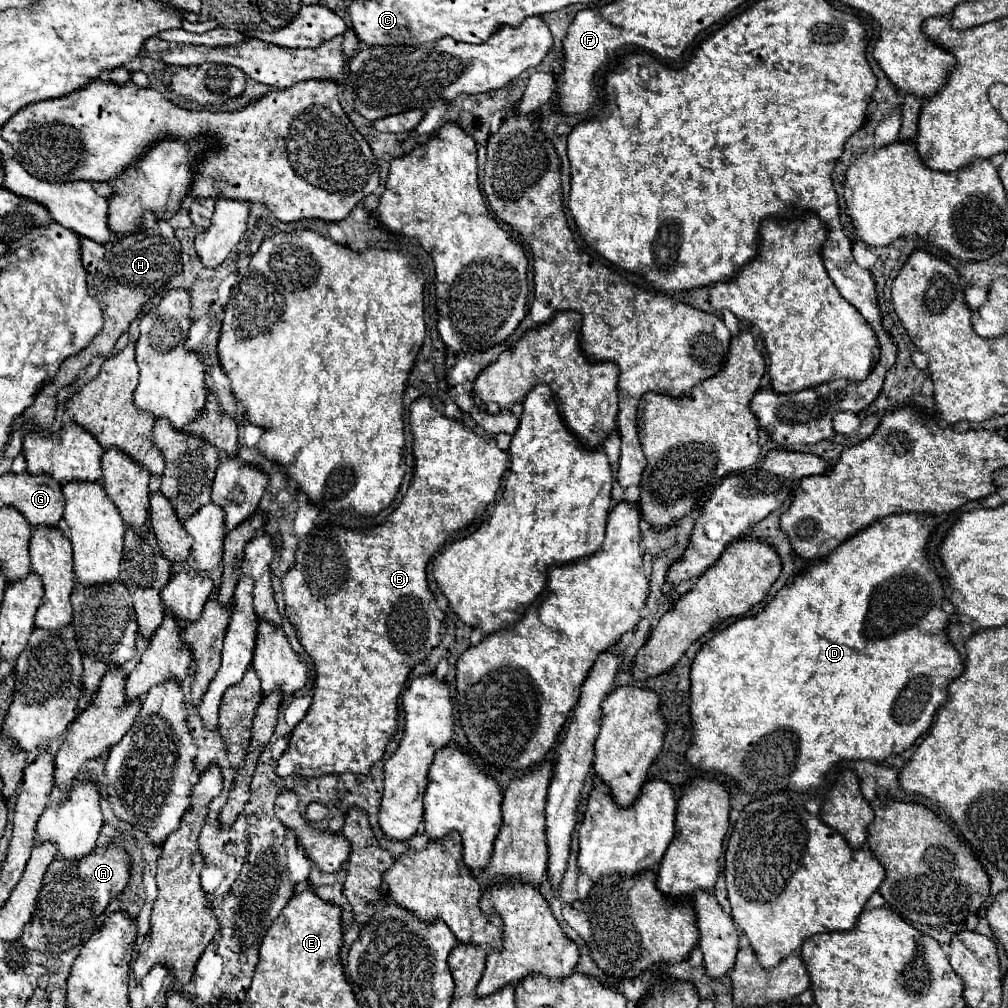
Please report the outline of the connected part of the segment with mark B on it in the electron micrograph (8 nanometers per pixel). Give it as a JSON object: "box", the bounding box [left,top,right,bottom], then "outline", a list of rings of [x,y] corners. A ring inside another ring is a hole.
{"box":[276,396,508,778],"outline":[[[420,396],[410,406],[410,428],[412,428],[412,434],[414,434],[416,466],[414,466],[412,484],[410,484],[406,496],[402,498],[402,502],[398,504],[398,508],[386,518],[386,522],[382,522],[378,526],[372,526],[372,528],[366,528],[366,530],[346,530],[338,522],[316,524],[314,530],[304,540],[300,540],[300,544],[296,548],[296,564],[282,578],[284,600],[286,600],[286,616],[292,622],[292,626],[296,628],[300,644],[304,646],[304,650],[310,654],[310,658],[316,664],[316,690],[314,690],[312,704],[310,704],[304,720],[292,730],[292,738],[290,738],[288,750],[278,760],[276,774],[279,777],[286,778],[291,774],[300,774],[300,776],[312,778],[312,776],[326,776],[326,774],[342,774],[346,770],[356,772],[356,774],[368,774],[370,766],[384,756],[388,742],[392,740],[392,736],[398,730],[398,696],[400,696],[400,692],[402,692],[402,688],[404,688],[404,684],[408,680],[408,674],[410,674],[410,670],[416,664],[424,662],[424,658],[430,654],[432,648],[436,648],[440,644],[442,634],[446,630],[446,614],[438,608],[436,598],[434,598],[432,590],[428,588],[428,580],[426,580],[428,562],[450,540],[452,532],[462,530],[468,524],[472,524],[478,516],[482,516],[486,506],[494,502],[496,492],[500,488],[500,480],[502,480],[502,476],[504,476],[504,472],[508,468],[508,454],[502,452],[496,446],[496,440],[488,438],[488,436],[476,434],[462,420],[448,418],[444,414],[444,404],[436,396]]]}

